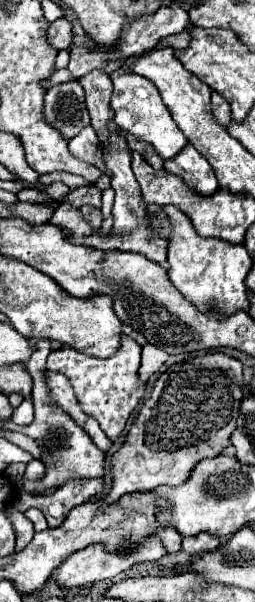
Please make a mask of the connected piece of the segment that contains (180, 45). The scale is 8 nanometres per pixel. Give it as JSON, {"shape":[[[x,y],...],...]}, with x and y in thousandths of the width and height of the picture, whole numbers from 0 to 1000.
{"shape":[[[753,38],[737,42],[737,48],[722,55],[690,55],[690,58],[667,58],[667,61],[643,61],[612,78],[675,78],[682,85],[714,85],[745,75],[753,68],[753,58],[745,58],[745,45],[761,45]]]}

